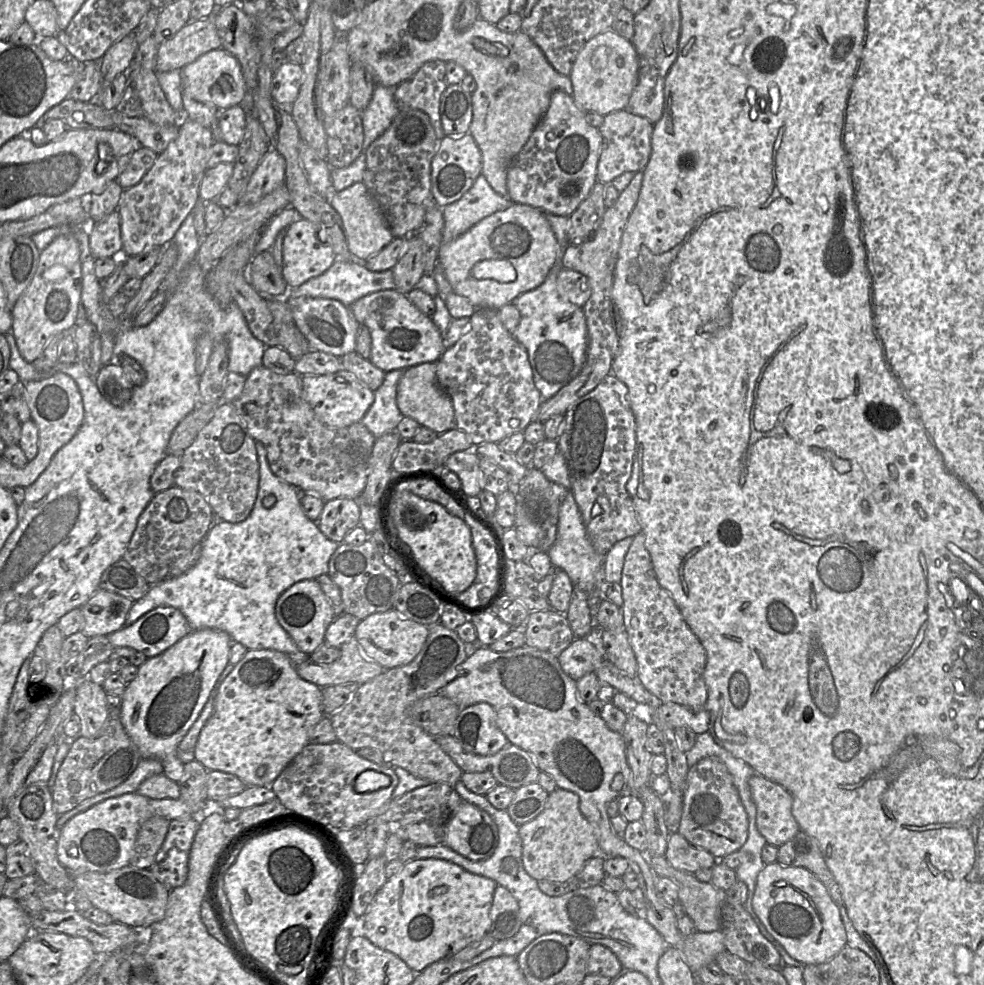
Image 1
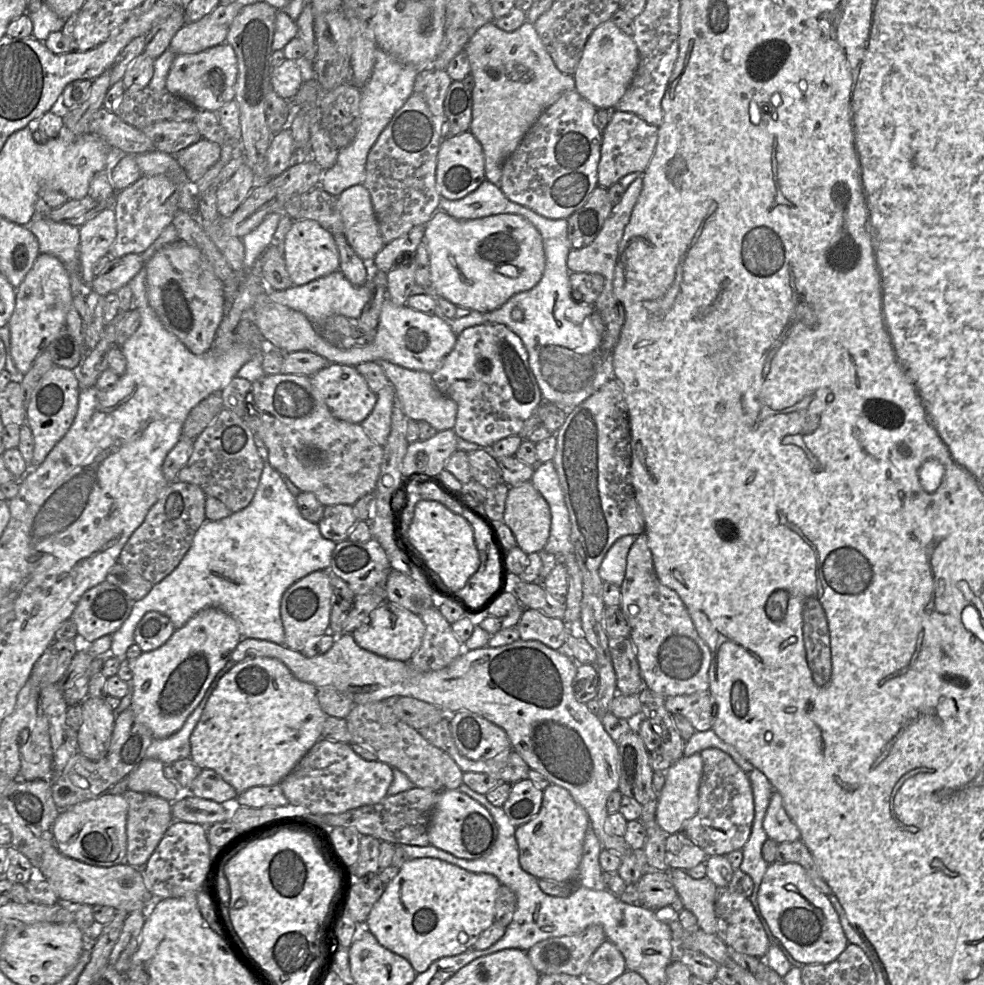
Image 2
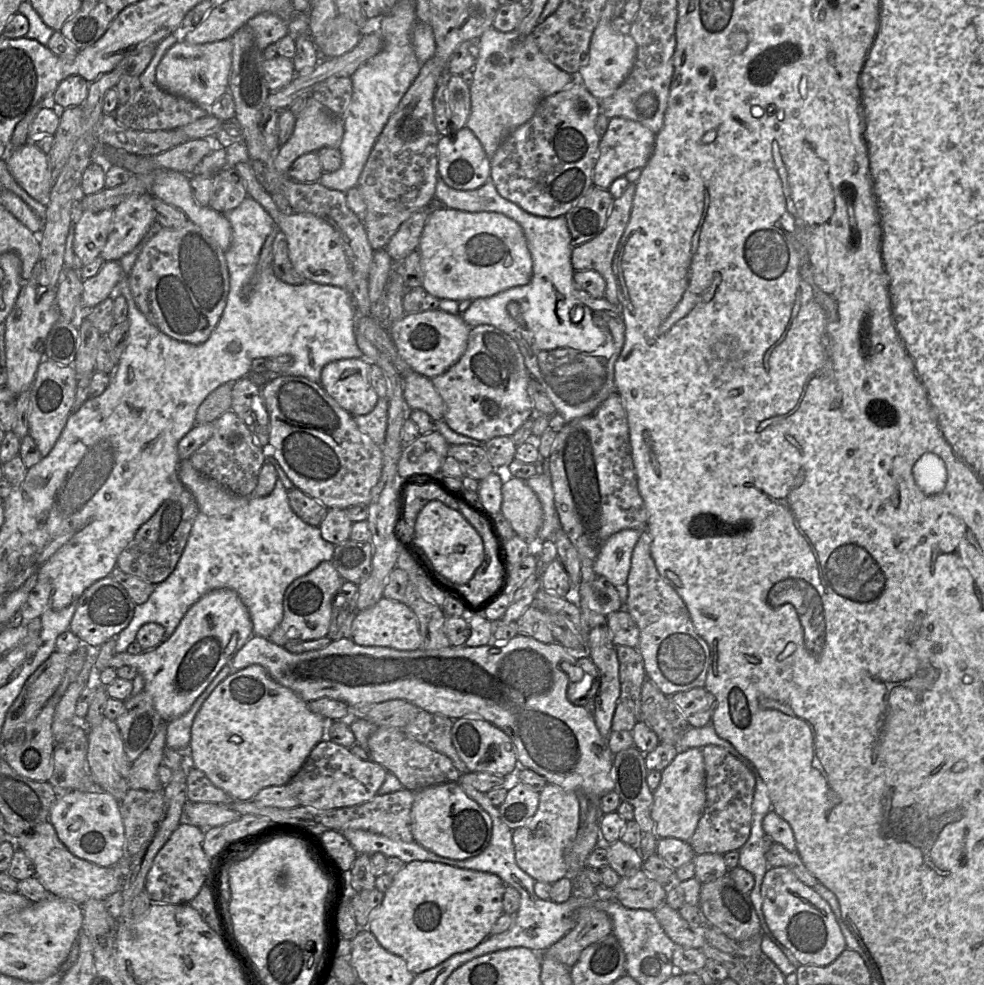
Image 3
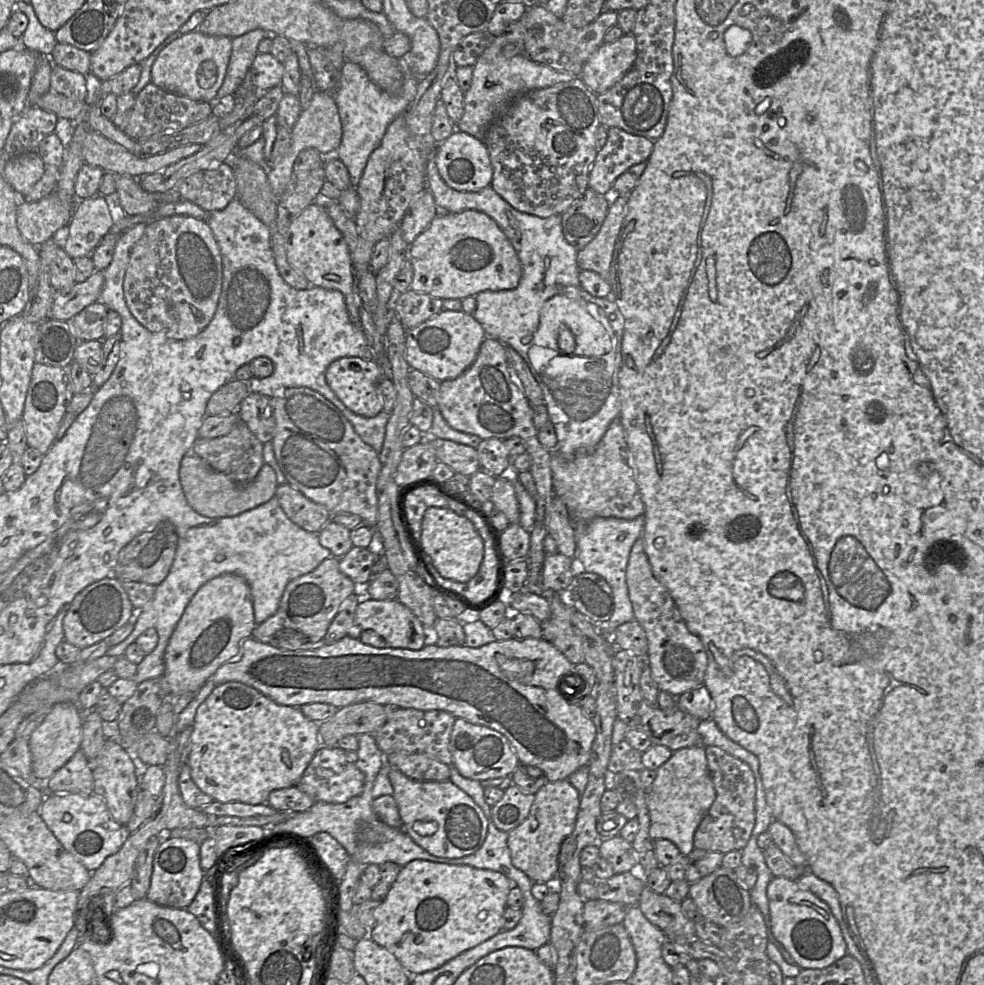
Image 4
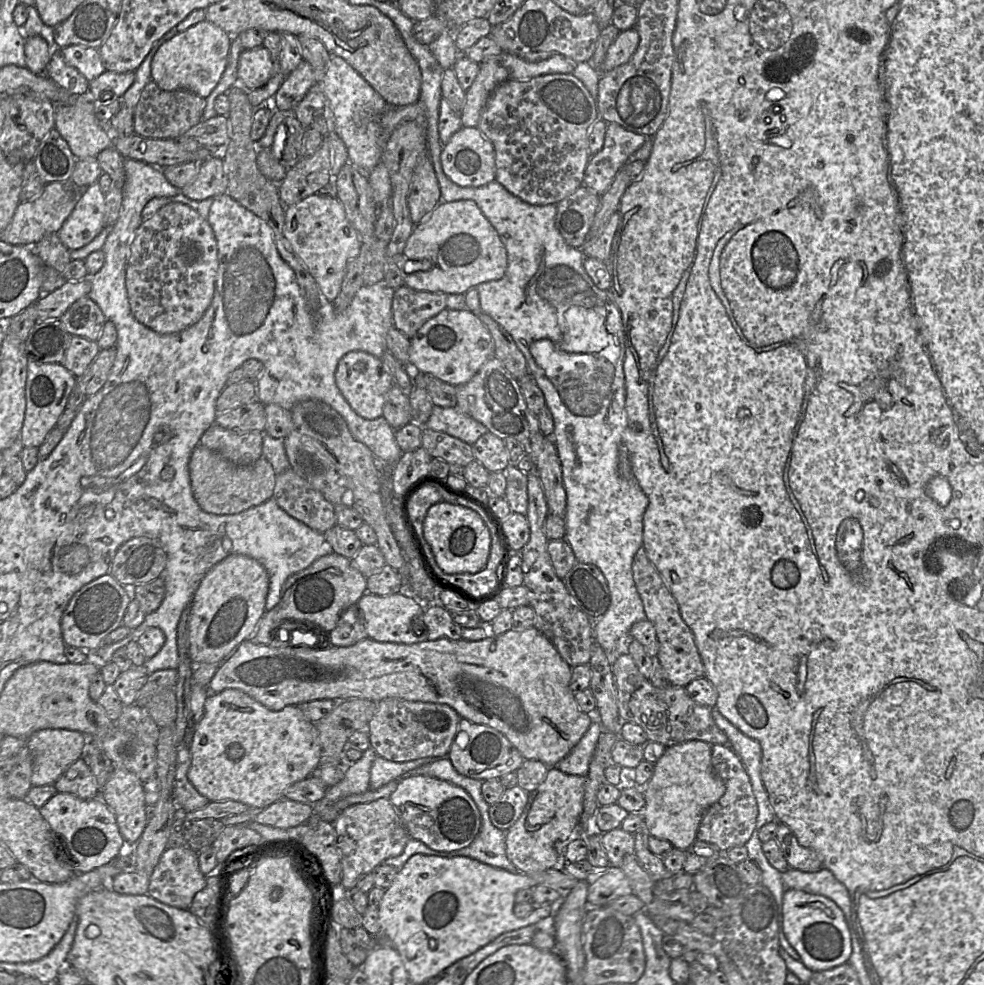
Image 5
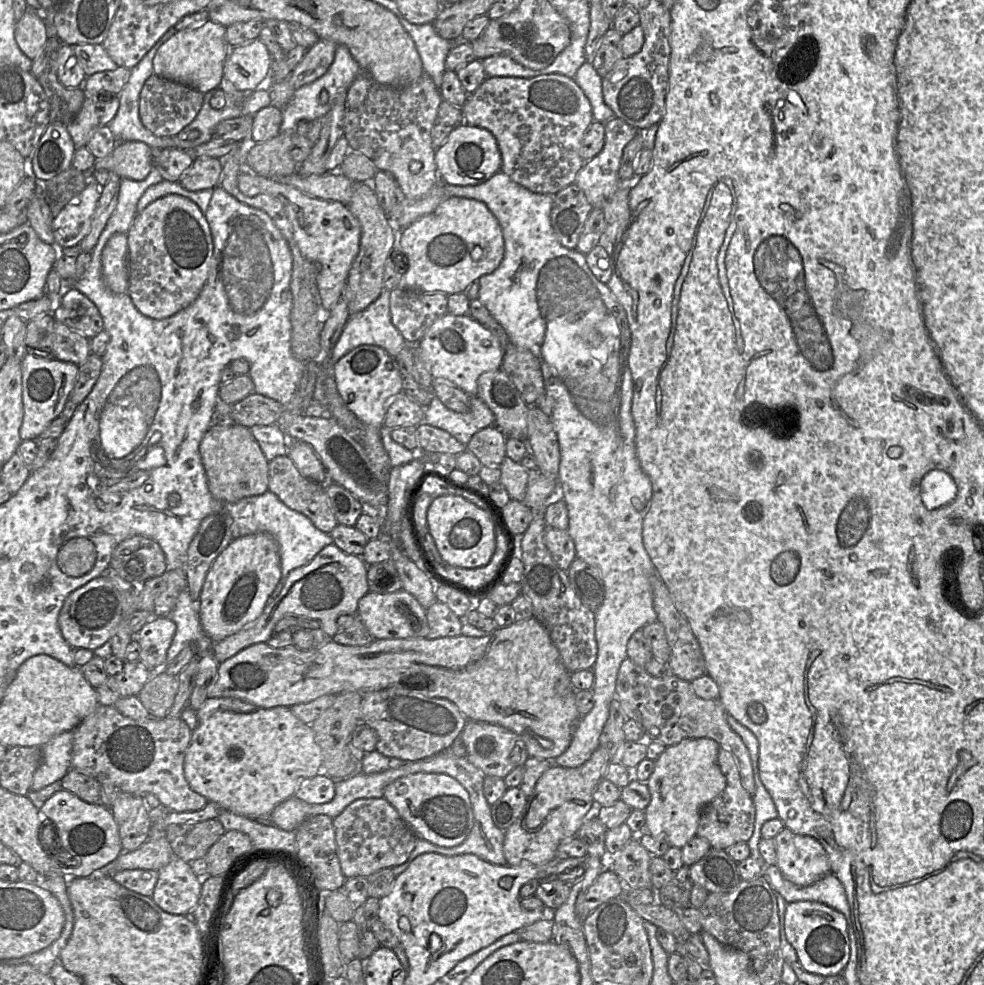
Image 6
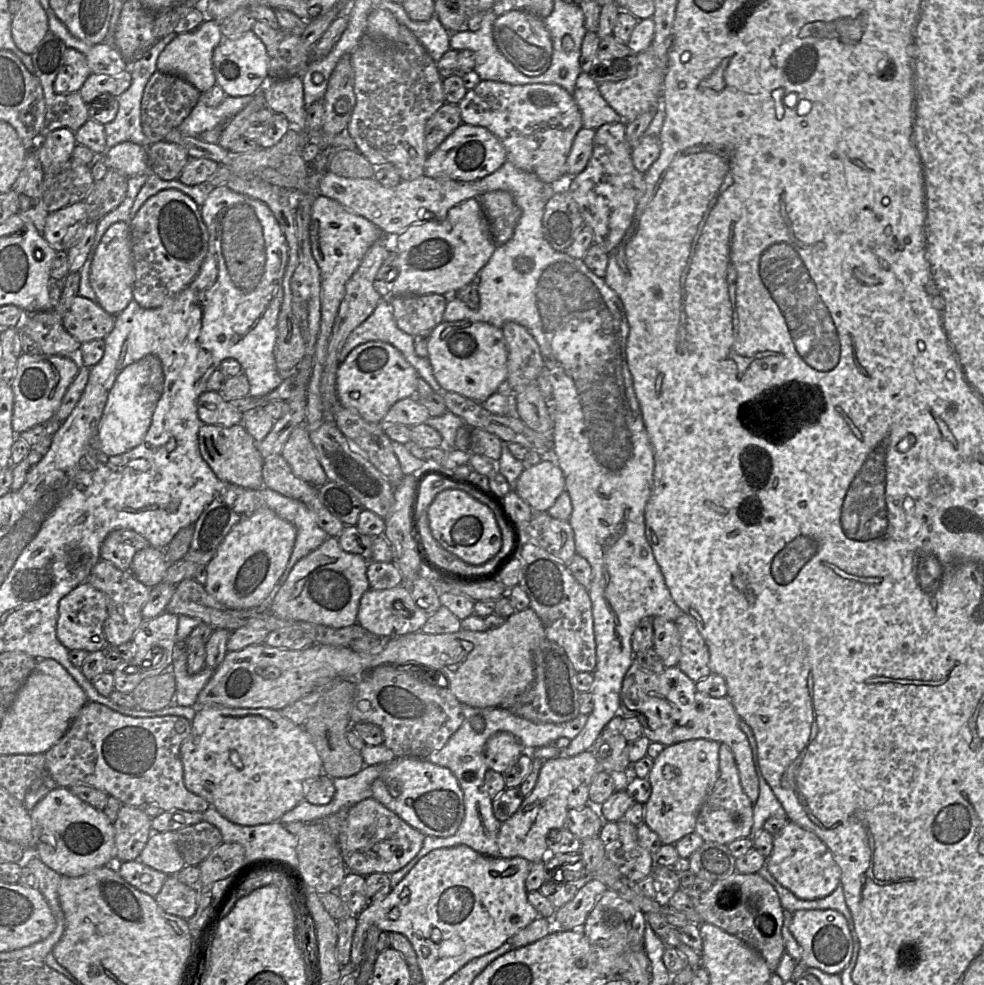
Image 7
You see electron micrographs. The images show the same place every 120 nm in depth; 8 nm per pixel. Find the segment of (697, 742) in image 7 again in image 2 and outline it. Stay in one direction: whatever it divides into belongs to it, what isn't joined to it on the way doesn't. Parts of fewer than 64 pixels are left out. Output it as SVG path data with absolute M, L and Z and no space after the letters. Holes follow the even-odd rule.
M701 753L682 757L666 771L666 782L658 795L656 822L668 834L683 831L685 822L696 815L699 806L699 786L703 772Z

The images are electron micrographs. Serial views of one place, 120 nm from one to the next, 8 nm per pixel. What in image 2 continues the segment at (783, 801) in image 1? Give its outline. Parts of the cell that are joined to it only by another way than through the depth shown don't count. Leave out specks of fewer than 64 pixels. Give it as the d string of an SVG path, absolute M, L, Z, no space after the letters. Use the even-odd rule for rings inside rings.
M774 791L763 820L763 829L768 838L777 843L794 842L801 838L796 824L787 815L783 806L782 796Z

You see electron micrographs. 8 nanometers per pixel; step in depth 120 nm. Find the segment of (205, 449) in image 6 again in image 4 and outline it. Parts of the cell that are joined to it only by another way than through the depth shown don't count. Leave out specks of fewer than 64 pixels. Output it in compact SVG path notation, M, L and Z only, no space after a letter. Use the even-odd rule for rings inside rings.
M188 453L180 463L180 483L188 504L206 517L231 517L253 509L275 496L278 488L274 469L264 463L255 479L244 485L232 481L225 474L213 470L199 457Z

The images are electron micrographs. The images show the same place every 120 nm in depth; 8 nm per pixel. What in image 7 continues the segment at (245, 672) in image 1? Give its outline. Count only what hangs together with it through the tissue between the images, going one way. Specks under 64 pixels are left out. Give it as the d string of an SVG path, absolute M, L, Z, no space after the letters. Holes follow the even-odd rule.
M217 705L198 706L196 716L191 722L191 733L181 746L180 756L184 768L184 784L186 788L208 801L211 807L214 807L231 822L245 826L278 822L286 812L305 800L307 785L323 774L321 757L303 725L295 724L286 718L281 711L270 708L230 708Z

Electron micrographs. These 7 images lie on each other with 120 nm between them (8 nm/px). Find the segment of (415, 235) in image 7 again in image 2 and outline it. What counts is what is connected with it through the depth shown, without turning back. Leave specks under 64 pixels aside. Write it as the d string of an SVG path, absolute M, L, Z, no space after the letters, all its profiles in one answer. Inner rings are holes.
M437 210L425 224L424 242L430 256L431 289L456 306L488 312L513 295L532 289L545 269L543 240L539 231L518 214L498 214L458 220Z

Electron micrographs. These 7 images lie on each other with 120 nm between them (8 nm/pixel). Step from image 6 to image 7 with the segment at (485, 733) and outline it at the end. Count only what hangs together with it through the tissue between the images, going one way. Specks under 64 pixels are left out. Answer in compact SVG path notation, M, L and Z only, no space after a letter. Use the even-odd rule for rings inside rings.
M497 732L484 746L484 755L489 770L504 774L526 750L520 741L509 732Z

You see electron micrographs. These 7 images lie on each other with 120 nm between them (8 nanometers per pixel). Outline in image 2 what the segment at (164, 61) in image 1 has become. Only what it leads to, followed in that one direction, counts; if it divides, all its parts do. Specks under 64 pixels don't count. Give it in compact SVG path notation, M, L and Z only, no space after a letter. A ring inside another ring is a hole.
M242 1L219 4L202 19L185 23L173 36L170 50L175 55L196 54L224 43L229 27L242 7Z

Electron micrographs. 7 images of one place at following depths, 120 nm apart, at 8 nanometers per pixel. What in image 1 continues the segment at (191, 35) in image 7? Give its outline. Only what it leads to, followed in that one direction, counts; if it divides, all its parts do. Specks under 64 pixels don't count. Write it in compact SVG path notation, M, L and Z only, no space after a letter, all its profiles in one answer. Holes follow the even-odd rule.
M223 48L209 51L181 69L182 95L204 104L211 104L219 111L243 105L248 100L248 88L238 60Z

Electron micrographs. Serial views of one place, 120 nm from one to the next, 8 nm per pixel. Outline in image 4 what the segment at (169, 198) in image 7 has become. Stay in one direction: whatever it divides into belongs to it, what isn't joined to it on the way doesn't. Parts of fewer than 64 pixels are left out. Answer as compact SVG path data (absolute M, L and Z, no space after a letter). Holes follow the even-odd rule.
M185 215L158 219L147 225L129 258L124 296L129 311L141 325L175 340L195 337L208 326L218 306L223 267L207 220Z

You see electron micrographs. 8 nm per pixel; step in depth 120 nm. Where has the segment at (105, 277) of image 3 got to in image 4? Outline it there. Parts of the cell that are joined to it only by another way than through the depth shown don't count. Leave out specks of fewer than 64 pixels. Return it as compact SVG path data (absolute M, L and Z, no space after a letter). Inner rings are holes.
M95 270L85 281L75 283L67 293L54 293L50 319L68 321L88 305L99 301L103 283L103 271Z

